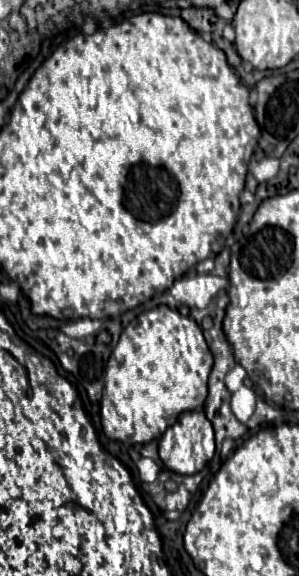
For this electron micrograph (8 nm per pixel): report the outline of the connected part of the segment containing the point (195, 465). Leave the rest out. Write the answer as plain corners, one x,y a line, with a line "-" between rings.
183,412
177,424
169,426
159,440
159,458
165,468
177,474
195,474
206,466
216,451
215,435
212,423
203,412

